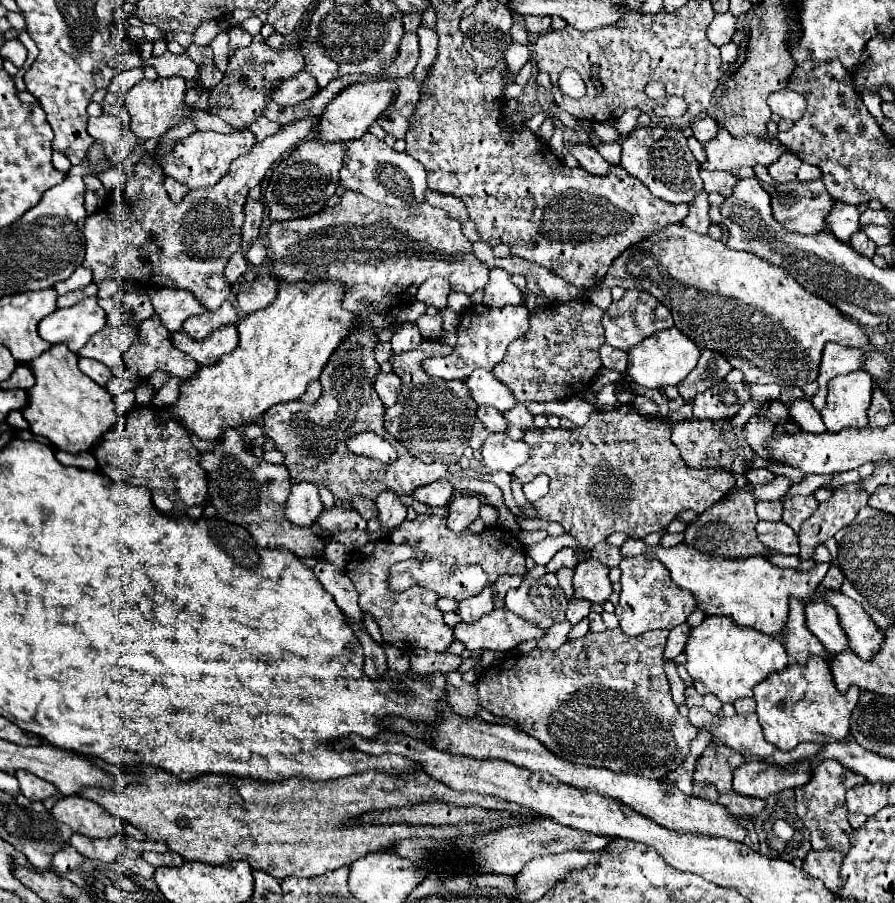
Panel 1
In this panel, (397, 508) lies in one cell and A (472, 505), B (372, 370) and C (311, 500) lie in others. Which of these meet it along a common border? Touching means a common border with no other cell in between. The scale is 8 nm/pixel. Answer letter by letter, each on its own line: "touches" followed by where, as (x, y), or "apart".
A: apart
B: touches (388, 490)
C: apart

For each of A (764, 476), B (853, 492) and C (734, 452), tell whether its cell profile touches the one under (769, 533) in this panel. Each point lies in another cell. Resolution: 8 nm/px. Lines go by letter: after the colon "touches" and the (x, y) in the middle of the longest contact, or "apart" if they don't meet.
A: apart
B: touches (799, 543)
C: apart

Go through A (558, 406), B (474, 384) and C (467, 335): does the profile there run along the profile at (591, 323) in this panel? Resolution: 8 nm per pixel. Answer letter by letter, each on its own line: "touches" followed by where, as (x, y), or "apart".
A: touches (553, 400)
B: touches (505, 386)
C: touches (512, 342)

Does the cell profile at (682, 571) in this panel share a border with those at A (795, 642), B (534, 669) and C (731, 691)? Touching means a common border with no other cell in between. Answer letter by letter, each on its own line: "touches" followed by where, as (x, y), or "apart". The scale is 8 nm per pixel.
A: touches (788, 613)
B: apart
C: touches (743, 627)

